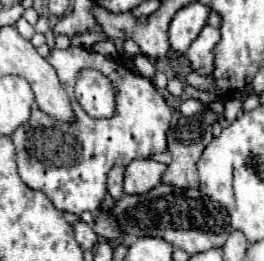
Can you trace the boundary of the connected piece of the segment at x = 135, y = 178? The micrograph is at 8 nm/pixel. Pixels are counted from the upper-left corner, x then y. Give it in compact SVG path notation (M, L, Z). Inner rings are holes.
M152 159L132 161L124 171L124 193L148 193L154 185L160 185L164 171L166 165Z

